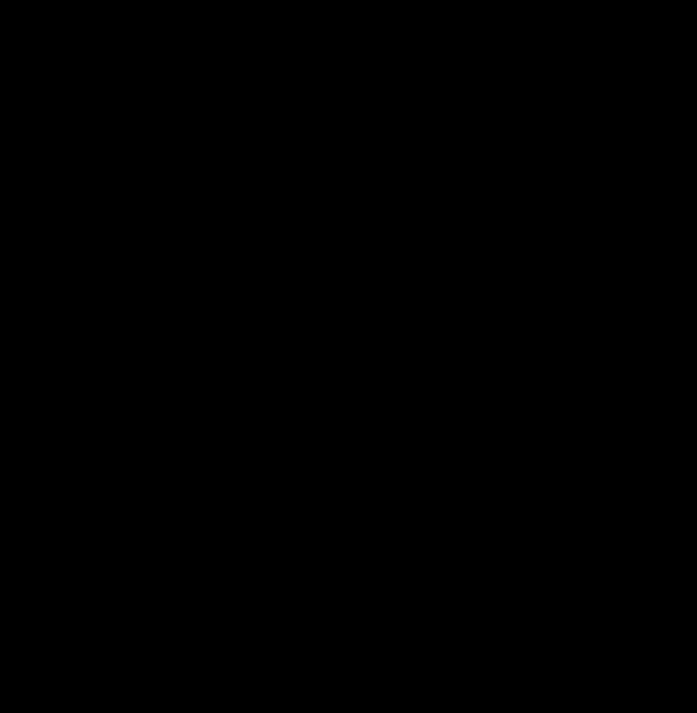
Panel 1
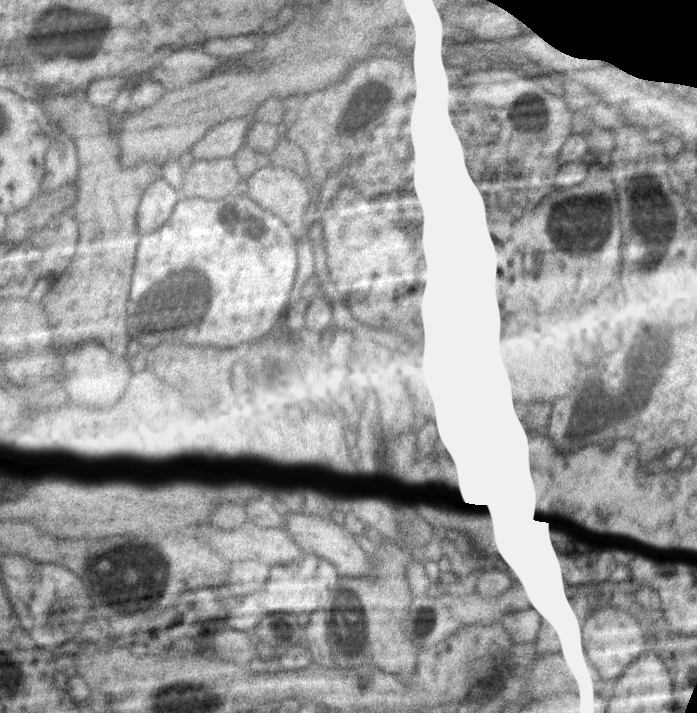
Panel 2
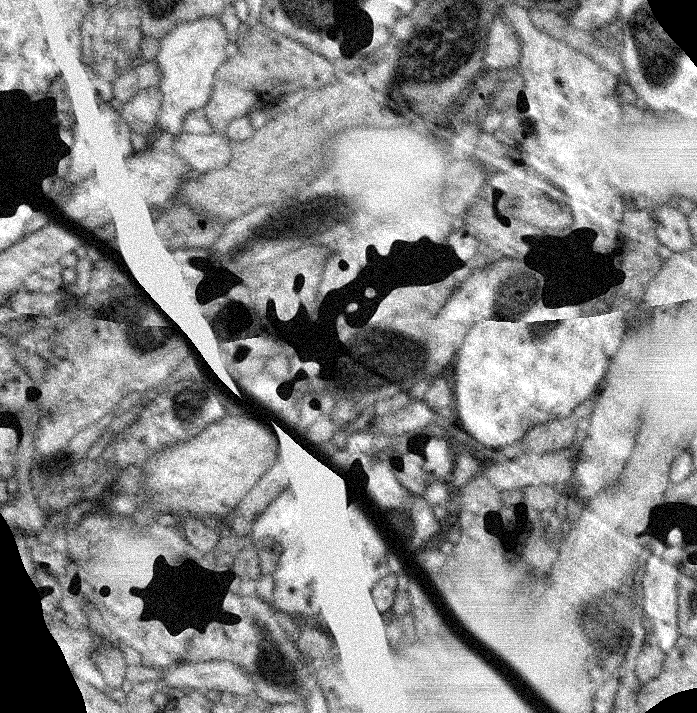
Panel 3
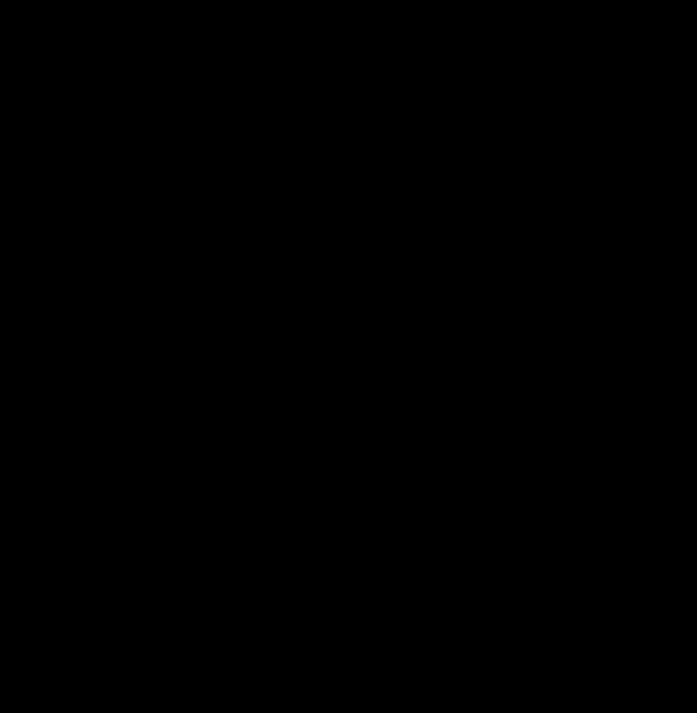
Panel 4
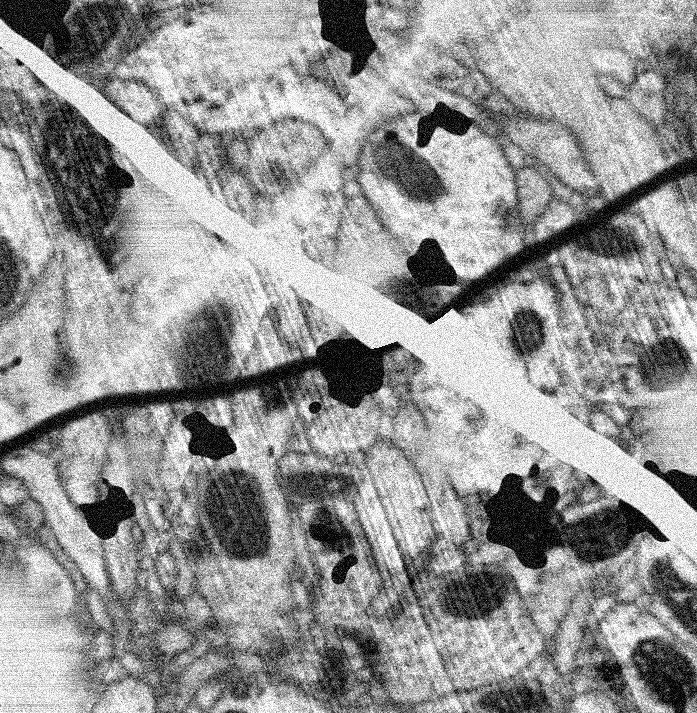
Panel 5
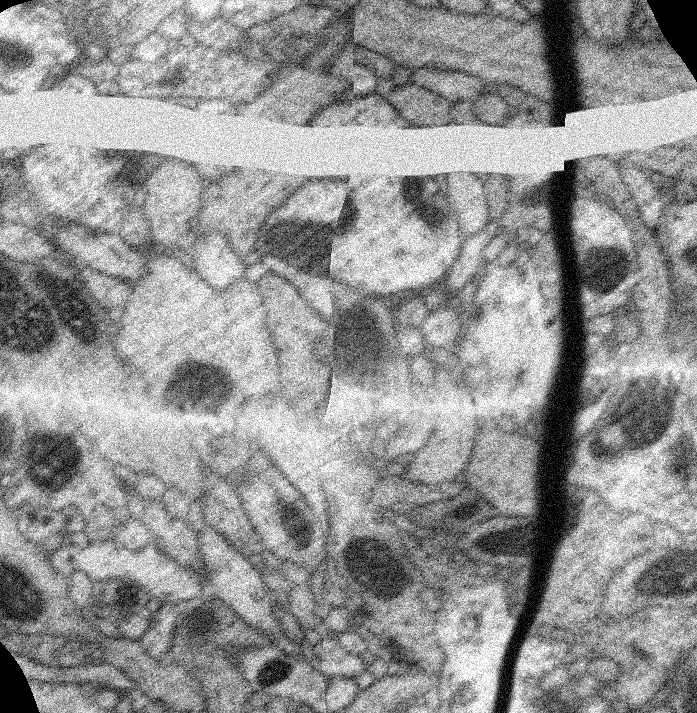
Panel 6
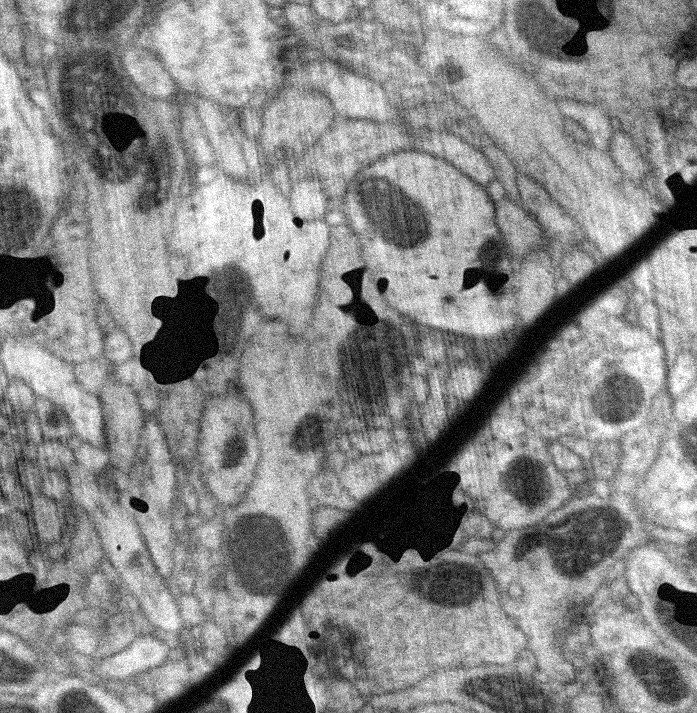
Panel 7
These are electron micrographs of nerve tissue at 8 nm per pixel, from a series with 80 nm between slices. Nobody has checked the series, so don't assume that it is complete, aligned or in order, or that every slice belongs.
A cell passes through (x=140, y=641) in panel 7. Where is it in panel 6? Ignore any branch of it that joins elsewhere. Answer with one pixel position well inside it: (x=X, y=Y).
(x=343, y=691)

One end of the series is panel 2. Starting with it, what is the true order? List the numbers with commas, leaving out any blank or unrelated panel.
2, 6, 7, 5, 3

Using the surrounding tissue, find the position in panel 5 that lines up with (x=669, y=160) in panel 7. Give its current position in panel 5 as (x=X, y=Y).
(x=694, y=108)

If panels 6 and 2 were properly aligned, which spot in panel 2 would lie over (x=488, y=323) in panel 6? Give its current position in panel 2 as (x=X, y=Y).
(x=355, y=275)

